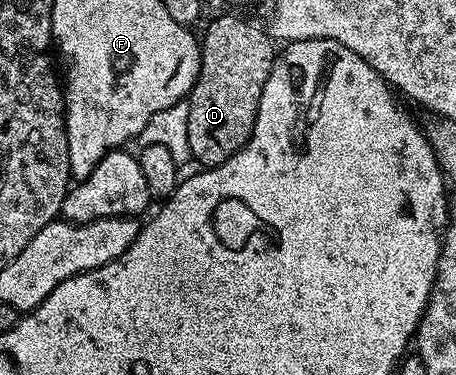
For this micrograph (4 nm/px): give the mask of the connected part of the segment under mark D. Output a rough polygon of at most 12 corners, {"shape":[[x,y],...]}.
{"shape":[[242,17],[201,34],[188,147],[224,163],[254,134],[276,42]]}

